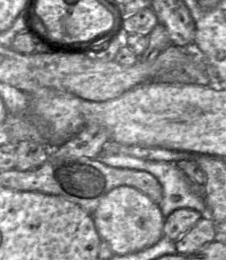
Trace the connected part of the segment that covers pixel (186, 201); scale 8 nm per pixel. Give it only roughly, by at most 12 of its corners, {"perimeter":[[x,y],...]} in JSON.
{"perimeter":[[102,155],[114,168],[145,171],[160,183],[166,219],[189,208],[206,214],[201,190],[172,162]]}

